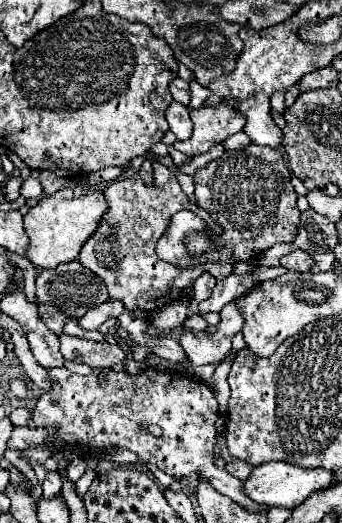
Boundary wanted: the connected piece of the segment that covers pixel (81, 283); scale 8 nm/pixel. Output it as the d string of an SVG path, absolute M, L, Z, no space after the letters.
M71 261L71 263L63 263L57 269L47 269L43 271L37 279L37 301L39 303L49 303L59 307L63 313L67 313L69 317L77 319L83 317L91 307L97 307L101 303L105 303L109 299L105 283L89 269L85 269L79 261Z

